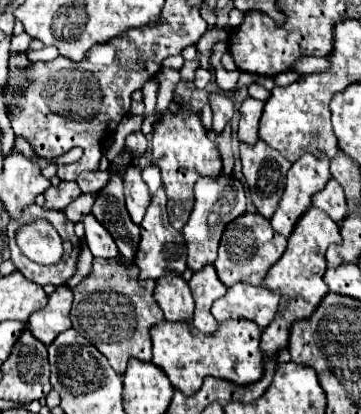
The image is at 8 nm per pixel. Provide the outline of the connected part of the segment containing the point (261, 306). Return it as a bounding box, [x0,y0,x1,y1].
[211,283,281,329]

